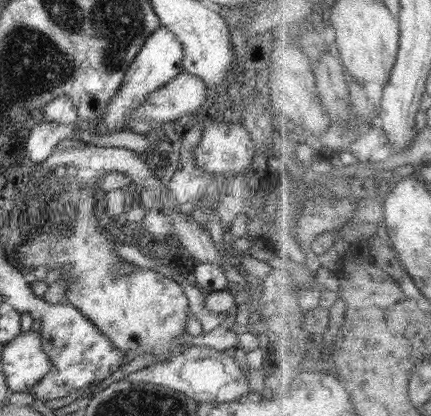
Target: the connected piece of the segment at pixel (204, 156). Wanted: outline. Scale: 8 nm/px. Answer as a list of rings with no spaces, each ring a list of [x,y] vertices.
[[[217,117],[205,122],[199,144],[193,150],[193,162],[201,171],[215,175],[241,175],[255,159],[255,148],[249,138],[249,132],[242,123],[232,123],[229,119]]]

